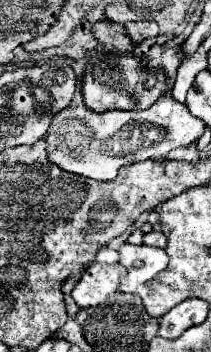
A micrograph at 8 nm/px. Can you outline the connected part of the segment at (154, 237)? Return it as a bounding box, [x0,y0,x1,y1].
[143,231,167,247]

